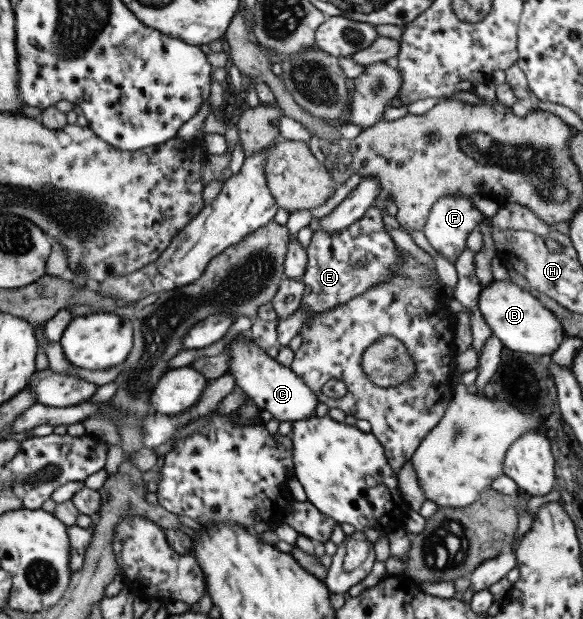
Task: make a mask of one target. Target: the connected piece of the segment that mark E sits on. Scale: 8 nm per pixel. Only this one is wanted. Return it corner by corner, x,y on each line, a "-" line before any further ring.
376,205
346,230
334,235
314,231
306,251
308,265
301,307
316,314
350,301
352,297
363,294
368,288
400,272
400,253
385,231
381,211

